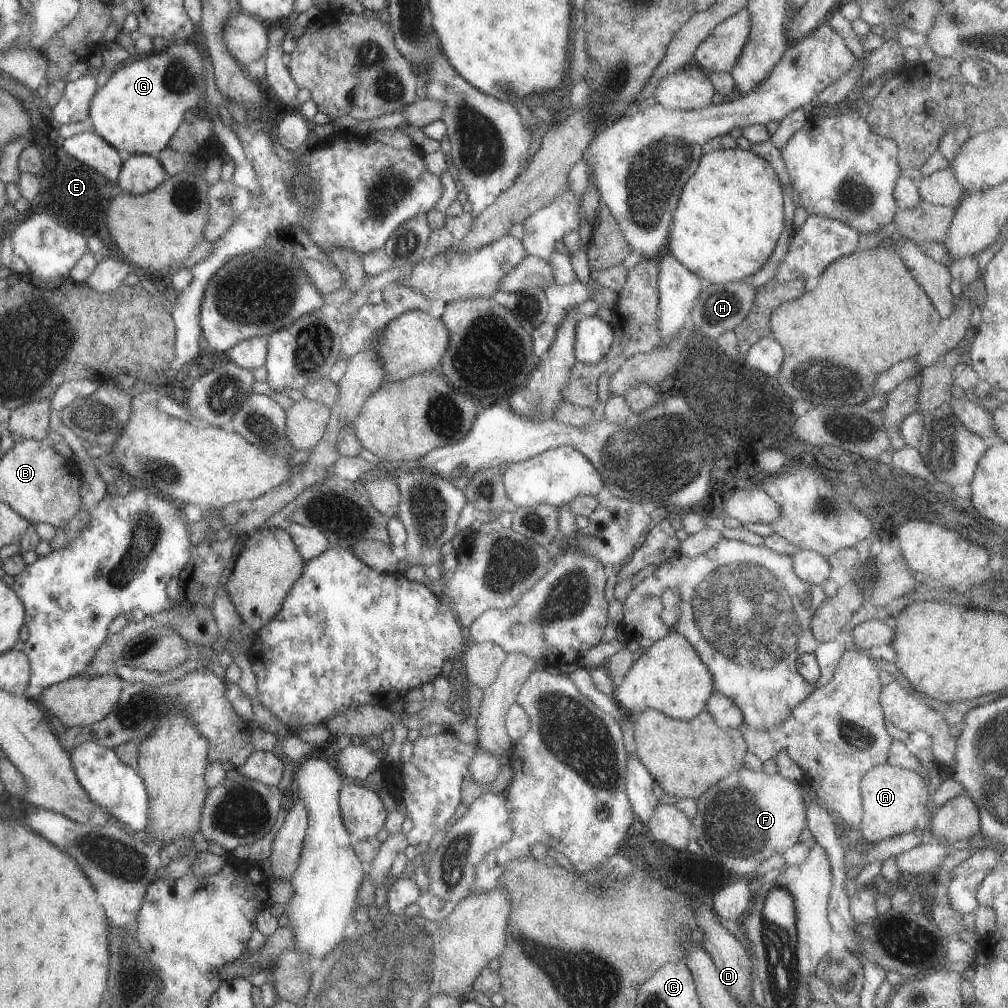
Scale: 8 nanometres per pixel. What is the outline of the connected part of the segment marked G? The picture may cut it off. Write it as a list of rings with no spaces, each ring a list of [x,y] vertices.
[[[194,38],[190,41],[170,43],[167,49],[142,56],[141,60],[122,66],[117,72],[113,71],[108,82],[94,93],[89,104],[88,120],[91,122],[93,132],[124,156],[156,157],[161,150],[168,147],[169,140],[184,121],[186,112],[193,110],[199,113],[209,105],[206,102],[205,58],[198,51],[197,40]]]

